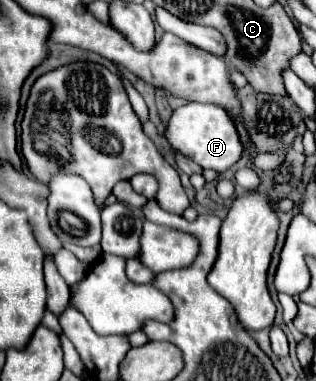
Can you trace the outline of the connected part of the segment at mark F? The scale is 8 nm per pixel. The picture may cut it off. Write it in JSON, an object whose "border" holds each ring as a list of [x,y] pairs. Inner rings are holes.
{"border":[[[189,102],[177,108],[169,120],[165,136],[173,150],[179,150],[181,154],[197,162],[201,168],[211,168],[219,174],[227,172],[243,154],[243,144],[235,120],[231,118],[231,114],[227,114],[227,110],[215,104]]]}

